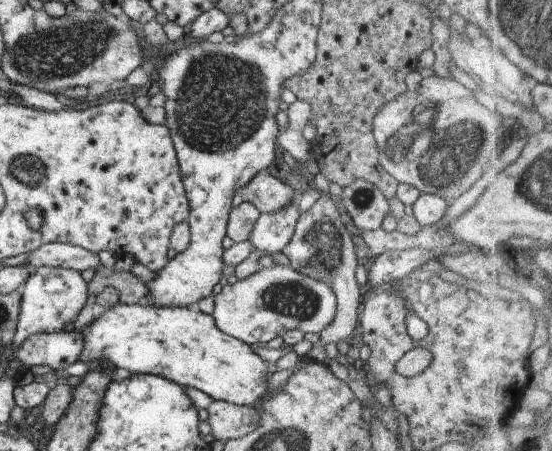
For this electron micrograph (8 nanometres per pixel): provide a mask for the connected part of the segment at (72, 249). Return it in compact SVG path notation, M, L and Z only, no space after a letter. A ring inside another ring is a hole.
M50 242L41 245L37 250L29 253L24 263L30 273L39 267L68 268L77 272L86 269L95 270L100 265L97 254L85 249L62 242Z

